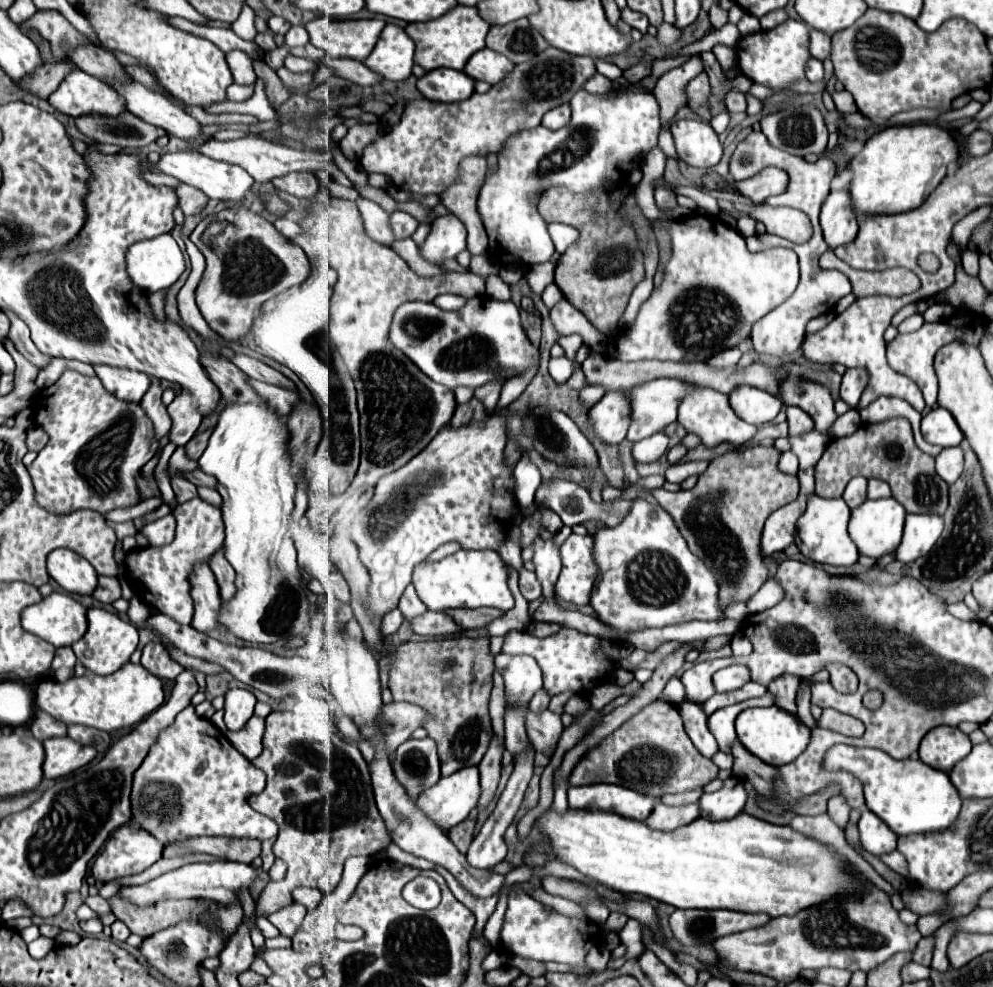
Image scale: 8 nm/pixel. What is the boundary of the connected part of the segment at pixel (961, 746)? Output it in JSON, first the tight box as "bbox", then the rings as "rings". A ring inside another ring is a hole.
{"bbox":[919,726,971,772],"rings":[[[939,726],[925,734],[919,746],[919,758],[931,768],[949,772],[971,752],[971,740],[955,726]]]}

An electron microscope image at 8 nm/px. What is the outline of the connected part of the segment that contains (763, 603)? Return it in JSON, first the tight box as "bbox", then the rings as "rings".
{"bbox":[747,578,783,614],"rings":[[[769,578],[769,580],[757,590],[757,594],[751,596],[751,600],[747,602],[747,608],[749,608],[749,612],[753,612],[753,614],[755,614],[755,612],[763,612],[763,610],[775,606],[781,598],[783,598],[781,586],[779,586],[775,580]]]}

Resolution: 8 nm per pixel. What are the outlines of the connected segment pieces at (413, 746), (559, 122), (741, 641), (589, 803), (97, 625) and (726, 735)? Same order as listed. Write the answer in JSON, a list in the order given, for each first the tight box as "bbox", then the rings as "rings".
[{"bbox":[391,738,441,800],"rings":[[[431,738],[405,740],[395,750],[391,766],[395,778],[413,800],[429,786],[435,786],[441,778],[437,748]]]},{"bbox":[543,104,571,130],"rings":[[[561,104],[553,110],[549,110],[545,116],[543,116],[543,126],[545,128],[551,128],[551,130],[559,130],[563,128],[571,118],[571,108],[569,104]]]},{"bbox":[731,632,751,656],"rings":[[[737,632],[733,636],[733,642],[731,642],[731,650],[733,650],[733,656],[747,656],[751,654],[751,642],[745,638],[745,636],[739,636],[741,632]]]},{"bbox":[569,784,655,820],"rings":[[[591,784],[591,786],[579,786],[579,788],[571,786],[569,806],[609,810],[625,818],[645,820],[655,806],[655,798],[647,794],[639,794],[635,790],[627,790],[623,786],[615,786],[615,784]]]},{"bbox":[71,608,137,674],"rings":[[[89,608],[87,610],[87,622],[89,622],[89,628],[87,628],[85,636],[71,646],[77,660],[87,670],[91,670],[95,674],[113,674],[113,672],[117,672],[125,662],[129,662],[131,654],[137,648],[137,628],[131,622],[119,618],[117,614],[101,610],[101,608]]]},{"bbox":[709,694,773,753],"rings":[[[767,694],[763,698],[743,700],[739,704],[733,704],[733,706],[727,706],[727,708],[721,708],[721,710],[713,712],[709,716],[709,730],[715,736],[718,748],[726,753],[731,752],[731,746],[737,740],[733,724],[735,724],[735,718],[737,718],[739,712],[743,712],[743,710],[747,710],[751,706],[771,706],[771,704],[773,704],[773,698],[771,698],[771,694]]]}]

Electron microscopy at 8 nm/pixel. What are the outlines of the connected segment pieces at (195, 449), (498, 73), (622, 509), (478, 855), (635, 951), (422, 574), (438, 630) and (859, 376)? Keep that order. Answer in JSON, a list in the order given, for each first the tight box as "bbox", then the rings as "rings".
[{"bbox":[185,428,213,460],"rings":[[[207,428],[207,430],[199,432],[195,438],[191,438],[191,442],[185,446],[185,448],[187,448],[187,456],[189,456],[189,458],[197,460],[197,458],[199,458],[199,456],[205,452],[205,448],[207,448],[207,442],[209,442],[209,436],[211,436],[211,432],[213,432],[213,428]]]},{"bbox":[465,48,515,84],"rings":[[[483,48],[483,50],[475,52],[473,58],[469,58],[469,62],[465,66],[465,72],[473,80],[485,80],[489,84],[497,84],[513,68],[515,68],[515,64],[507,56],[503,56],[503,54],[495,52],[495,50]]]},{"bbox":[535,478,631,528],"rings":[[[549,478],[549,480],[543,480],[541,486],[537,488],[537,494],[535,494],[535,500],[541,504],[541,506],[547,506],[551,508],[553,512],[557,512],[563,520],[563,524],[567,526],[575,526],[575,524],[583,524],[587,520],[597,520],[601,522],[603,526],[611,528],[611,526],[617,526],[627,514],[629,514],[629,508],[631,508],[631,500],[613,500],[613,502],[593,502],[589,492],[571,482],[571,480],[565,480],[565,478]]]},{"bbox":[467,746,535,868],"rings":[[[527,746],[523,752],[517,754],[515,758],[515,770],[497,802],[497,808],[491,812],[491,816],[487,818],[487,822],[483,824],[483,828],[479,830],[479,834],[475,836],[475,840],[471,842],[469,846],[469,852],[467,852],[467,860],[473,868],[491,868],[499,862],[499,858],[505,858],[507,856],[507,844],[503,840],[503,834],[507,830],[507,826],[513,822],[519,806],[521,806],[521,800],[523,800],[523,794],[529,786],[529,780],[533,776],[533,756],[535,756],[535,748],[533,746]]]},{"bbox":[619,920,645,960],"rings":[[[629,920],[623,926],[623,930],[619,932],[619,938],[621,938],[621,944],[627,948],[625,950],[625,960],[635,960],[643,954],[645,946],[643,946],[643,940],[641,940],[641,922]]]},{"bbox":[413,550,515,610],"rings":[[[459,550],[437,562],[419,562],[413,570],[413,586],[429,610],[479,606],[507,610],[515,604],[507,588],[507,574],[509,568],[495,550]]]},{"bbox":[405,612,461,636],"rings":[[[425,612],[419,618],[411,618],[405,622],[411,626],[415,634],[421,634],[421,636],[447,636],[461,630],[451,618],[447,618],[441,612]]]},{"bbox":[841,368,867,408],"rings":[[[851,368],[843,374],[843,382],[841,382],[841,398],[851,406],[857,408],[861,392],[867,386],[867,372],[861,368]]]}]

